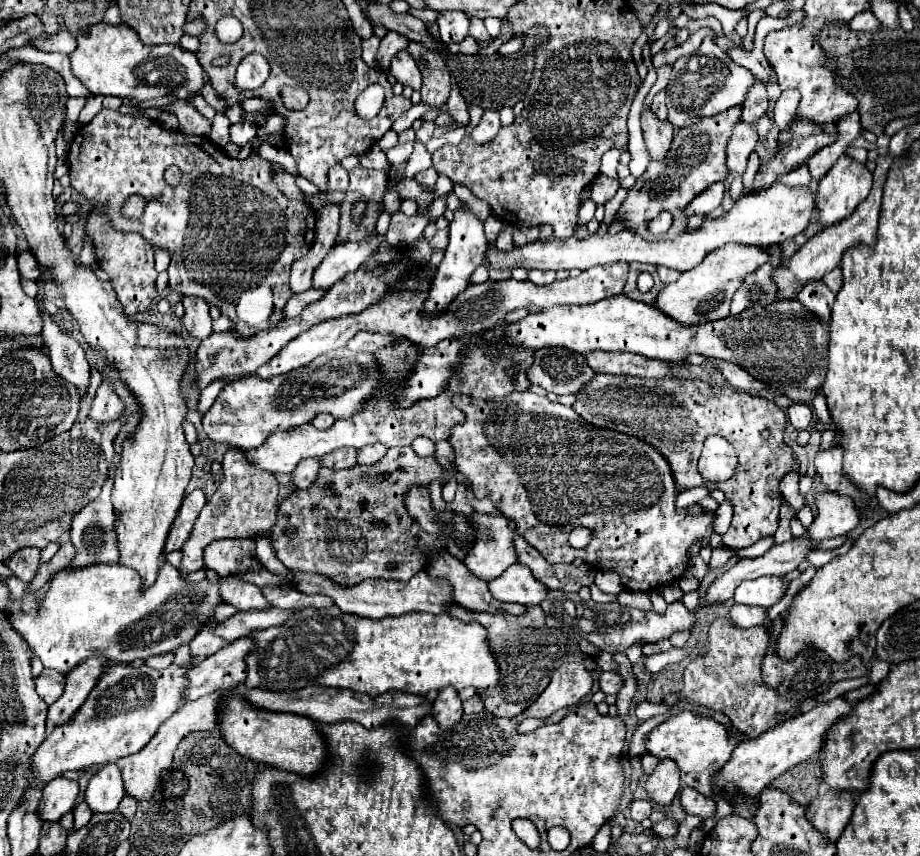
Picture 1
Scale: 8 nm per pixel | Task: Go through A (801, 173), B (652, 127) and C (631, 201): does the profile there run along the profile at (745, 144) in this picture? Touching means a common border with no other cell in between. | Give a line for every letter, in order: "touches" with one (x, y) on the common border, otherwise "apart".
A: apart
B: apart
C: touches (726, 147)

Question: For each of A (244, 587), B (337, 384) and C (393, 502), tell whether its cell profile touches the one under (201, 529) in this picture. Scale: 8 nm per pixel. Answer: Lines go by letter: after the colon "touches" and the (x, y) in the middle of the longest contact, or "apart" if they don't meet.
A: apart
B: touches (236, 447)
C: touches (276, 517)

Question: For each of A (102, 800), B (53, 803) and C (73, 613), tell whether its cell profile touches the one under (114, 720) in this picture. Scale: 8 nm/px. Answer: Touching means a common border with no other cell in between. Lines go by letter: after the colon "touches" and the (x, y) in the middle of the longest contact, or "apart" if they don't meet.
A: touches (105, 763)
B: touches (51, 780)
C: touches (199, 631)

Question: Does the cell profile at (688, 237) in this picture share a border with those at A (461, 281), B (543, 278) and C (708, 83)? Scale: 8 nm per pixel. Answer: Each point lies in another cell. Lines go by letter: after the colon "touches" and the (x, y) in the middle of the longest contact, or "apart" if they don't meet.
A: touches (485, 253)
B: touches (541, 269)
C: apart

